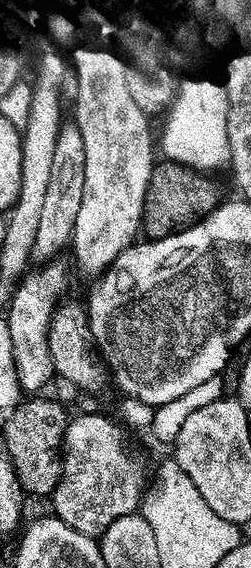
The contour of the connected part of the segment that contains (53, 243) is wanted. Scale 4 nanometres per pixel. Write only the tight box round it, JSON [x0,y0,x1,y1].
[31,122,85,261]

